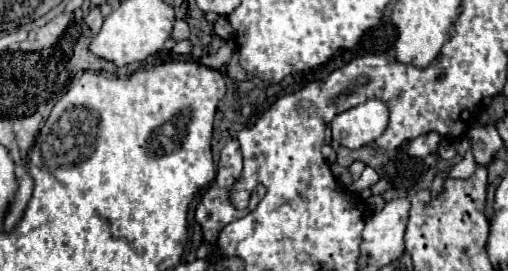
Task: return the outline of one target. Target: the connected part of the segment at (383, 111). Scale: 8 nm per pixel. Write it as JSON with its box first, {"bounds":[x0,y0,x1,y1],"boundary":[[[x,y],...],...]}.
{"bounds":[330,99,390,149],"boundary":[[[370,99],[362,105],[356,105],[332,119],[330,129],[332,137],[348,147],[360,149],[374,143],[390,123],[390,109],[382,99]]]}

